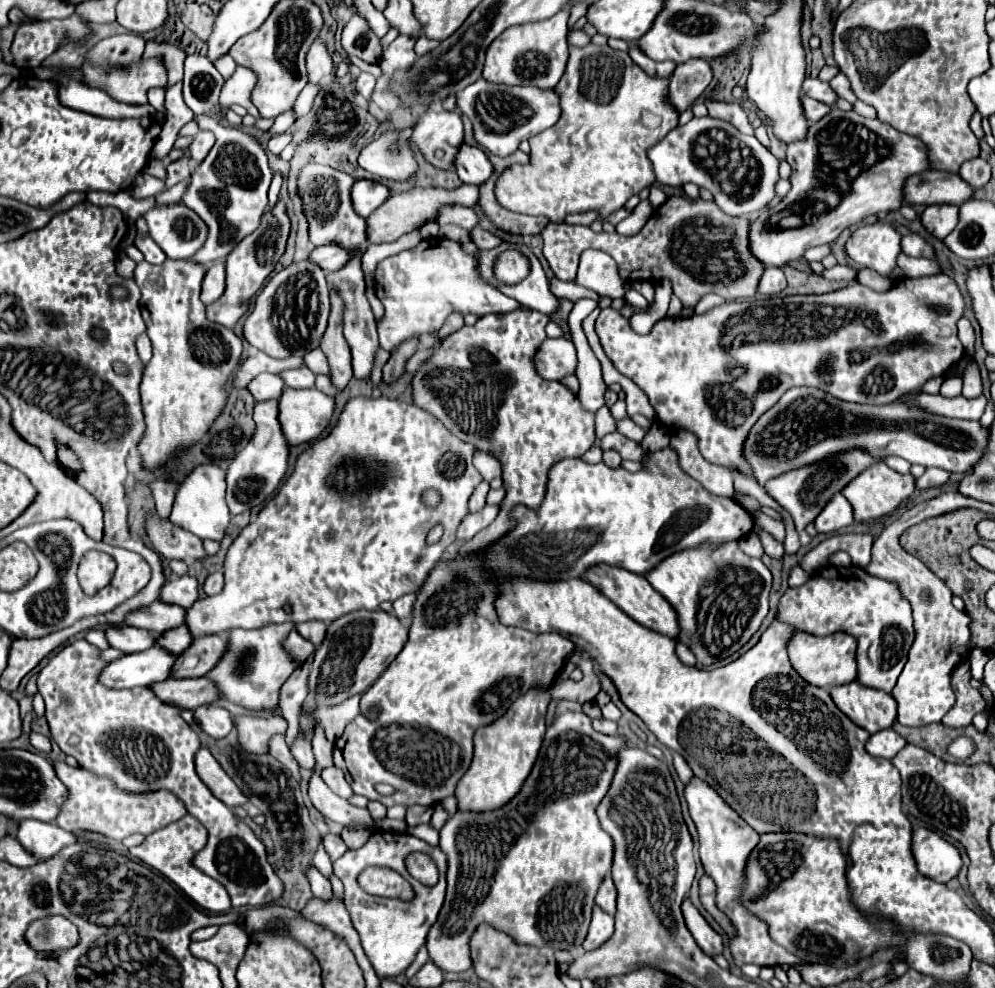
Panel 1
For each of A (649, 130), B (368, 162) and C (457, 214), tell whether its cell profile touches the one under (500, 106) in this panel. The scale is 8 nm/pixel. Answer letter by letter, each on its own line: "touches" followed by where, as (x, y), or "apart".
A: touches (558, 117)
B: apart
C: apart

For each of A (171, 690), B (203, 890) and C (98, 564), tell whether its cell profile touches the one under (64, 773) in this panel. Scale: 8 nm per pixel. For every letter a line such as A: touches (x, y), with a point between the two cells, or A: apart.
A: apart
B: touches (166, 824)
C: apart

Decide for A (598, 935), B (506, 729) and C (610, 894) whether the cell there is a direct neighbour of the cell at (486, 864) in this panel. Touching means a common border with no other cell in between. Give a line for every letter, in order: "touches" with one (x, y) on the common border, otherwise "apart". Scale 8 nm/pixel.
A: touches (588, 926)
B: touches (521, 786)
C: touches (598, 887)

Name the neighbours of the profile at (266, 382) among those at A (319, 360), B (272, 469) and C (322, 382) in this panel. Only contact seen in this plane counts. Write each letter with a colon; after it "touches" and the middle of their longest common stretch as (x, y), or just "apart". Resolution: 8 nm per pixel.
A: apart
B: touches (267, 400)
C: apart

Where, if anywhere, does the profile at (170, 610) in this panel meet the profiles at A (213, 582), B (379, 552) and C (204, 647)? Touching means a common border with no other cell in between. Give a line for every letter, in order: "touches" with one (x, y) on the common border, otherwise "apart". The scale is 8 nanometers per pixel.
A: apart
B: touches (185, 616)
C: apart

